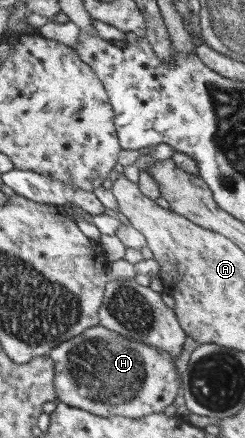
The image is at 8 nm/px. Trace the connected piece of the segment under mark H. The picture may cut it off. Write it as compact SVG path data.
M94 325L59 343L48 351L47 356L54 366L52 384L56 401L99 417L117 415L137 419L162 413L179 393L180 375L175 371L171 354L129 340L102 325Z

